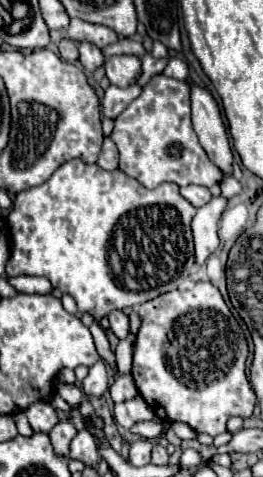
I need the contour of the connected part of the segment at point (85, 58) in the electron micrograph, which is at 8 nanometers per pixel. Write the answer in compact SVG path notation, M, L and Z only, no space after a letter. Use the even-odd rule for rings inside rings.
M82 41L82 43L78 45L78 49L80 49L80 63L84 65L84 69L86 69L88 73L94 73L94 71L104 63L102 51L100 51L96 45L92 45L92 43L88 43L88 41Z

